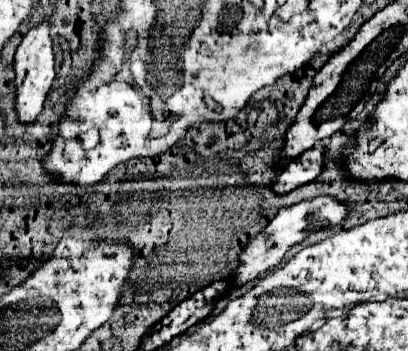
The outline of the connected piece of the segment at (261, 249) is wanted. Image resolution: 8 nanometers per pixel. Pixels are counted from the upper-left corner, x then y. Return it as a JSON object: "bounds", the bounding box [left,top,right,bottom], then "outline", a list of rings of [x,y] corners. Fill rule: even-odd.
{"bounds":[232,196,348,288],"outline":[[[316,196],[312,200],[304,200],[298,202],[290,208],[284,208],[276,214],[276,218],[264,228],[264,232],[260,232],[240,254],[240,266],[236,268],[236,272],[232,274],[232,286],[238,288],[244,282],[260,276],[262,272],[276,268],[284,254],[298,242],[302,242],[308,234],[324,228],[324,226],[336,226],[342,224],[348,218],[348,206],[344,206],[344,202],[336,202],[336,198],[332,196]]]}

